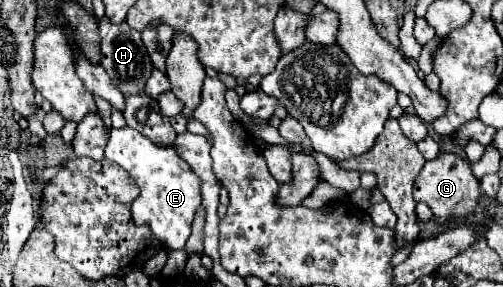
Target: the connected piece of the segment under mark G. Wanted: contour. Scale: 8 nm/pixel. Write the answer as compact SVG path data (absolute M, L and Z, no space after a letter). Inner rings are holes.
M443 152L443 154L439 154L437 160L427 162L423 166L423 170L419 172L419 176L415 180L413 196L417 202L429 204L429 208L433 210L433 214L439 222L447 222L451 216L465 216L477 208L479 182L473 176L471 164L465 158L451 154L451 152Z

